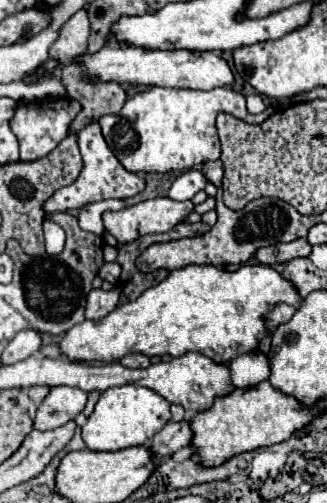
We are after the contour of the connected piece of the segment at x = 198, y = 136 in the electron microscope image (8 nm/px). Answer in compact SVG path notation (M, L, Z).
M230 86L214 88L214 90L178 90L178 88L148 88L144 92L134 94L126 100L120 114L108 114L98 120L102 128L102 136L106 144L112 148L114 156L120 160L120 164L134 174L146 174L146 172L182 172L190 170L194 166L200 166L208 160L220 158L220 142L216 134L216 116L220 112L232 114L248 124L260 124L268 116L274 114L274 108L266 108L262 114L250 114L246 110L246 98L238 92L234 92Z

